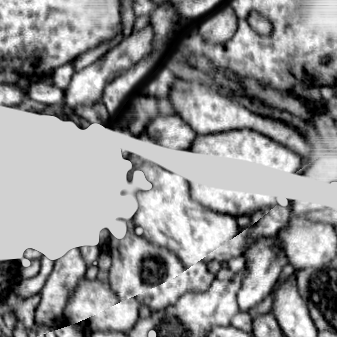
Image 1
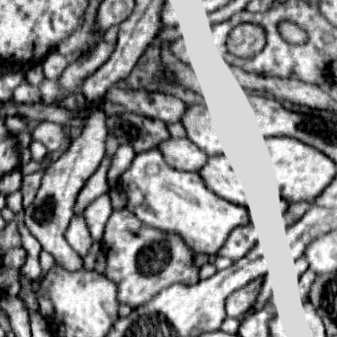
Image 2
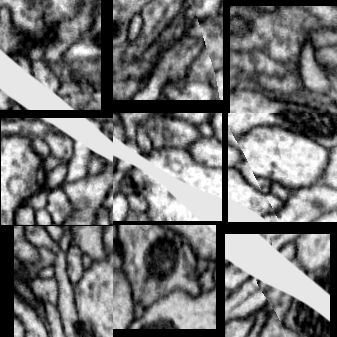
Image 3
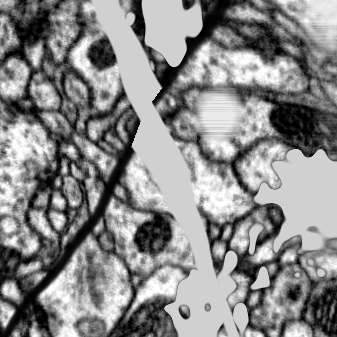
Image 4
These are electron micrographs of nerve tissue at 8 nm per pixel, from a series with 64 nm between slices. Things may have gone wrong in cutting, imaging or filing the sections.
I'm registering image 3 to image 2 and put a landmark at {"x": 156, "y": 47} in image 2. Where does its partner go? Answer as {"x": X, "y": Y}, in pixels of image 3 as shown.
{"x": 183, "y": 24}

